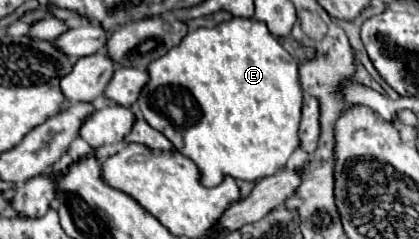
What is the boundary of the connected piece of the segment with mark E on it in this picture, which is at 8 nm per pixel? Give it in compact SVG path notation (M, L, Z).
M232 17L212 29L188 31L180 45L148 65L148 83L138 95L138 109L150 127L160 131L182 155L192 159L204 187L218 185L226 175L244 181L274 175L298 147L302 89L296 59L256 19Z

